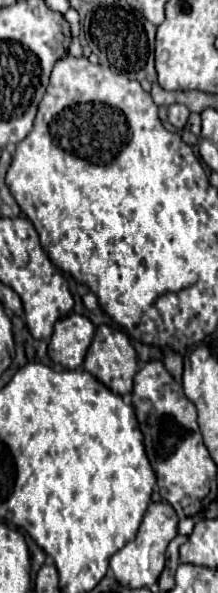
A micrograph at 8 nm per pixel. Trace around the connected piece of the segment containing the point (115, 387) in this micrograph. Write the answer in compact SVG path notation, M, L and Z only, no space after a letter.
M103 324L95 330L83 368L99 378L99 382L103 382L111 392L123 396L131 392L139 364L129 338Z

